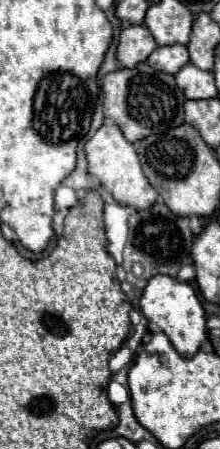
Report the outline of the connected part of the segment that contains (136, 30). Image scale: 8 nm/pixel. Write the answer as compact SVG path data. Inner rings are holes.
M126 25L120 31L120 41L116 47L116 59L122 67L134 67L154 51L156 41L144 25Z

